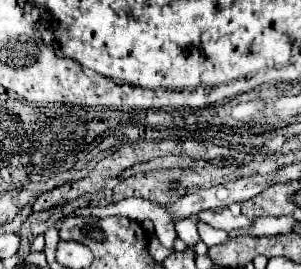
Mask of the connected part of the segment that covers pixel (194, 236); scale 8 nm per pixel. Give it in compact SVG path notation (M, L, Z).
M192 217L182 219L182 223L176 223L176 233L178 237L182 237L182 241L186 241L188 245L196 245L200 241L198 231L196 231L196 223L192 221Z

